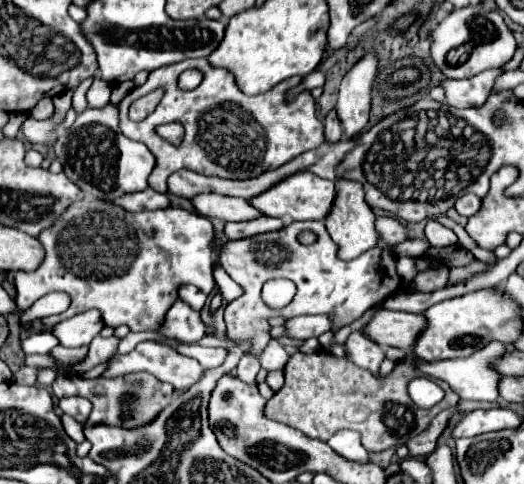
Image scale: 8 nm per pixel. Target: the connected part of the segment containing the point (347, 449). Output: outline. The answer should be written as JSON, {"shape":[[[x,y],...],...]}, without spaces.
{"shape":[[[340,429],[340,431],[336,431],[336,433],[328,439],[328,445],[330,445],[334,451],[338,451],[338,455],[342,455],[342,457],[346,457],[346,459],[368,461],[368,451],[362,447],[358,431]]]}

